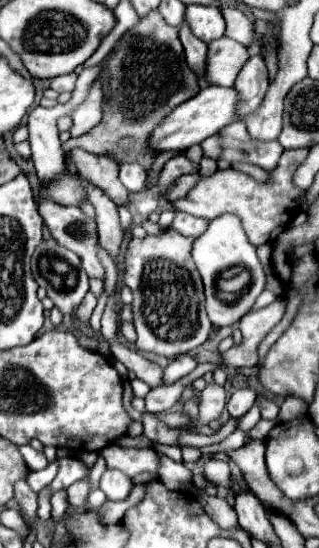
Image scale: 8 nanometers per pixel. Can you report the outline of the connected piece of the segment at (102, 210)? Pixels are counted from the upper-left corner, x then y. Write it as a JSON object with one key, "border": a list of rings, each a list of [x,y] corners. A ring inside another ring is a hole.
{"border":[[[87,184],[87,200],[95,206],[97,212],[99,242],[111,254],[111,258],[115,258],[119,252],[119,244],[123,240],[117,204],[103,190],[97,190],[97,186],[89,186],[89,184]]]}

